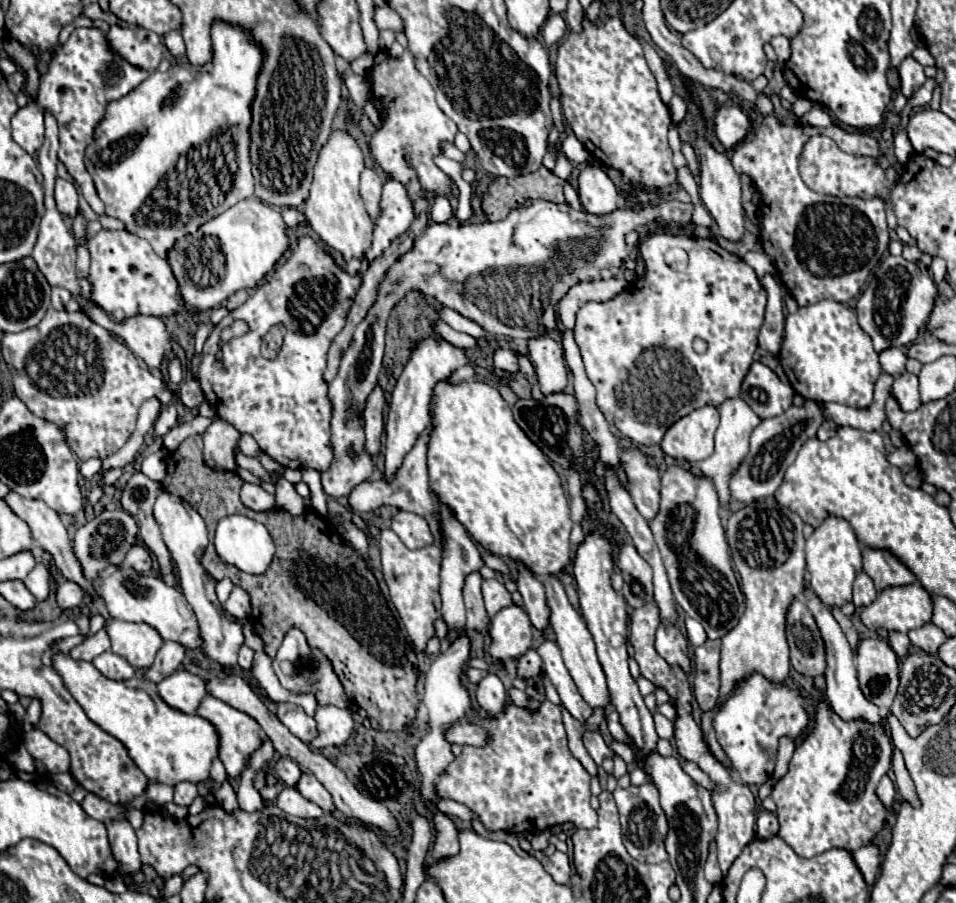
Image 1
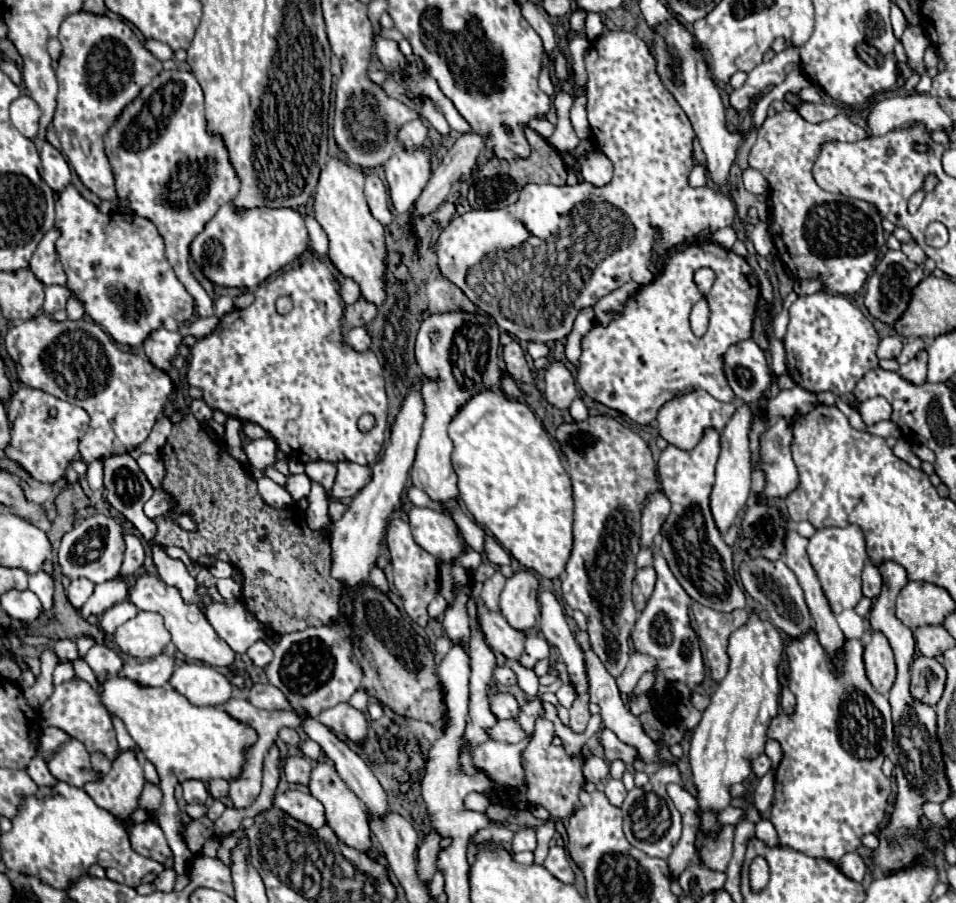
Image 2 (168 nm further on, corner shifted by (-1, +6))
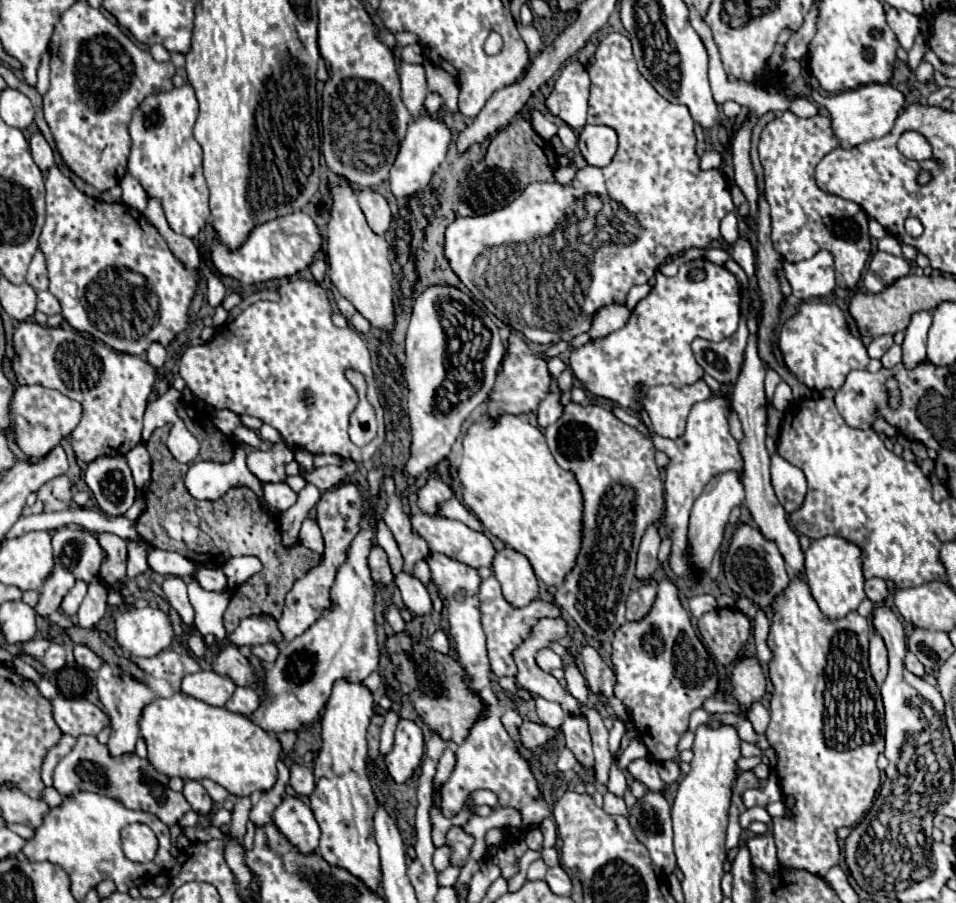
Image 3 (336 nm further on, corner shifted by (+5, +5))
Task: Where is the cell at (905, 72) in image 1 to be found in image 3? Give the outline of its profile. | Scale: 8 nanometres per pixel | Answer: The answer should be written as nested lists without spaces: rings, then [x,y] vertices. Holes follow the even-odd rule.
[[[887,9],[887,23],[893,29],[893,33],[897,35],[899,45],[905,51],[911,51],[915,37],[919,33],[919,19],[915,15],[909,15],[905,11],[897,11],[897,9]]]

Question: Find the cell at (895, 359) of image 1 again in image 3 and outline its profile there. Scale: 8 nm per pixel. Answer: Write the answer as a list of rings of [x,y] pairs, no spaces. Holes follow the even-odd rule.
[[[893,335],[875,337],[875,339],[869,343],[869,347],[867,347],[869,357],[871,357],[871,359],[881,359],[881,355],[883,355],[891,345],[893,345]]]

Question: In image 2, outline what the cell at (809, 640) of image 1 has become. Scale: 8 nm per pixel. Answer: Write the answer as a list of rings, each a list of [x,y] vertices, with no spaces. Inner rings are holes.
[[[763,556],[747,558],[739,566],[739,578],[743,582],[745,592],[769,614],[769,620],[777,628],[781,628],[787,636],[801,636],[803,632],[807,632],[813,626],[809,608],[807,608],[805,598],[803,598],[803,590],[797,582],[795,574],[787,568],[787,564],[783,560],[771,562]]]

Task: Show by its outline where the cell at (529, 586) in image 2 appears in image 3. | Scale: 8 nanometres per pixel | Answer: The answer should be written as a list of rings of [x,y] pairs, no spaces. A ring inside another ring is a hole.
[[[505,547],[495,555],[493,575],[501,583],[501,591],[507,603],[521,609],[539,597],[537,577],[525,555]]]

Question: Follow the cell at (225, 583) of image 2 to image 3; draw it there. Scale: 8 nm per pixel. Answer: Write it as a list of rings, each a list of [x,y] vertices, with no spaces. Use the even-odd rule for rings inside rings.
[[[201,565],[197,567],[197,581],[205,591],[225,591],[227,579],[217,565]]]

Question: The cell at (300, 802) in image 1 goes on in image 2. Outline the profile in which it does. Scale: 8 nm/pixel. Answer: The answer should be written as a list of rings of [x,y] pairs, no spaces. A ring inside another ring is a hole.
[[[289,790],[283,794],[275,796],[275,806],[293,816],[295,820],[311,826],[313,830],[325,826],[325,812],[323,804],[315,800],[311,794],[299,792],[299,790]]]

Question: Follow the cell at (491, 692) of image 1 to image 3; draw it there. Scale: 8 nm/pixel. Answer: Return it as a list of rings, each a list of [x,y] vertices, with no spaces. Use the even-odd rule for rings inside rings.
[[[507,709],[507,711],[501,715],[501,723],[503,723],[503,727],[507,729],[507,733],[513,735],[513,741],[515,741],[517,747],[521,749],[521,743],[519,743],[519,737],[517,737],[517,729],[519,729],[519,725],[523,723],[523,719],[519,717],[519,713],[517,713],[515,709]]]

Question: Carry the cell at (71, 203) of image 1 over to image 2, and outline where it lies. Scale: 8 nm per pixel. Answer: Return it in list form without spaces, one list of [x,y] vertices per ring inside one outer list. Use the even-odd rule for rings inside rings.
[[[49,142],[41,148],[41,162],[43,162],[43,180],[53,188],[53,192],[63,190],[71,182],[71,170],[65,158],[57,148],[53,148]]]

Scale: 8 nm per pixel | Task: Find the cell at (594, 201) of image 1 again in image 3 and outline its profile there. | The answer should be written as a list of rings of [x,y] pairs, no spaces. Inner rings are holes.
[[[585,125],[577,143],[581,155],[591,167],[607,167],[617,151],[617,135],[611,127]]]

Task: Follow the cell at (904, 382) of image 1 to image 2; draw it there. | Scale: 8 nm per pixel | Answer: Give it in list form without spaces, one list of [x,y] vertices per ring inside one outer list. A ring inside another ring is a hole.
[[[921,350],[911,362],[899,366],[899,374],[909,382],[923,384],[927,380],[927,350]]]

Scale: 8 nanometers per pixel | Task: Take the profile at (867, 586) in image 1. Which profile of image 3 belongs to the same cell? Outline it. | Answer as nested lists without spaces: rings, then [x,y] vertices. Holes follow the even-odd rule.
[[[867,579],[865,581],[865,593],[867,597],[873,601],[873,603],[883,603],[885,597],[887,597],[887,587],[885,587],[885,581],[883,579]]]

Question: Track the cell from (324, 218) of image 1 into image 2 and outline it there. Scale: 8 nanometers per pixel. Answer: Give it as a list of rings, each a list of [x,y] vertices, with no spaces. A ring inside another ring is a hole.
[[[331,158],[327,166],[321,170],[317,194],[315,194],[315,220],[323,226],[323,230],[329,236],[329,260],[331,264],[347,278],[355,280],[361,288],[361,296],[381,306],[387,298],[385,294],[385,260],[387,260],[387,240],[385,240],[385,228],[381,222],[377,222],[369,206],[365,202],[363,194],[363,182],[365,176],[359,168],[345,164],[337,158]]]

